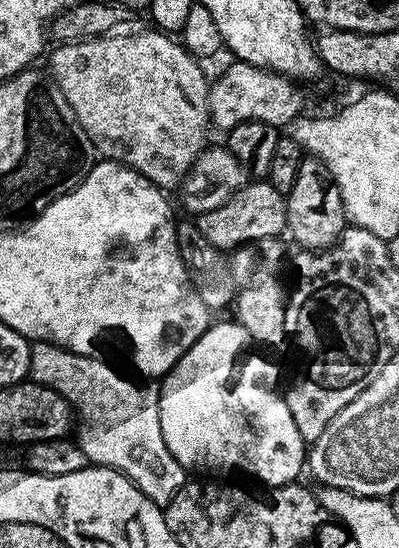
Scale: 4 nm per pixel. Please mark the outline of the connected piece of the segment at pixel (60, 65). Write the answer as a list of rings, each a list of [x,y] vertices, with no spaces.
[[[159,29],[151,30],[140,31],[133,39],[101,37],[65,42],[57,46],[60,48],[52,55],[50,75],[101,156],[133,167],[161,189],[176,189],[184,182],[192,162],[209,142],[210,79],[204,76],[203,69],[199,67],[201,64],[175,38]]]

